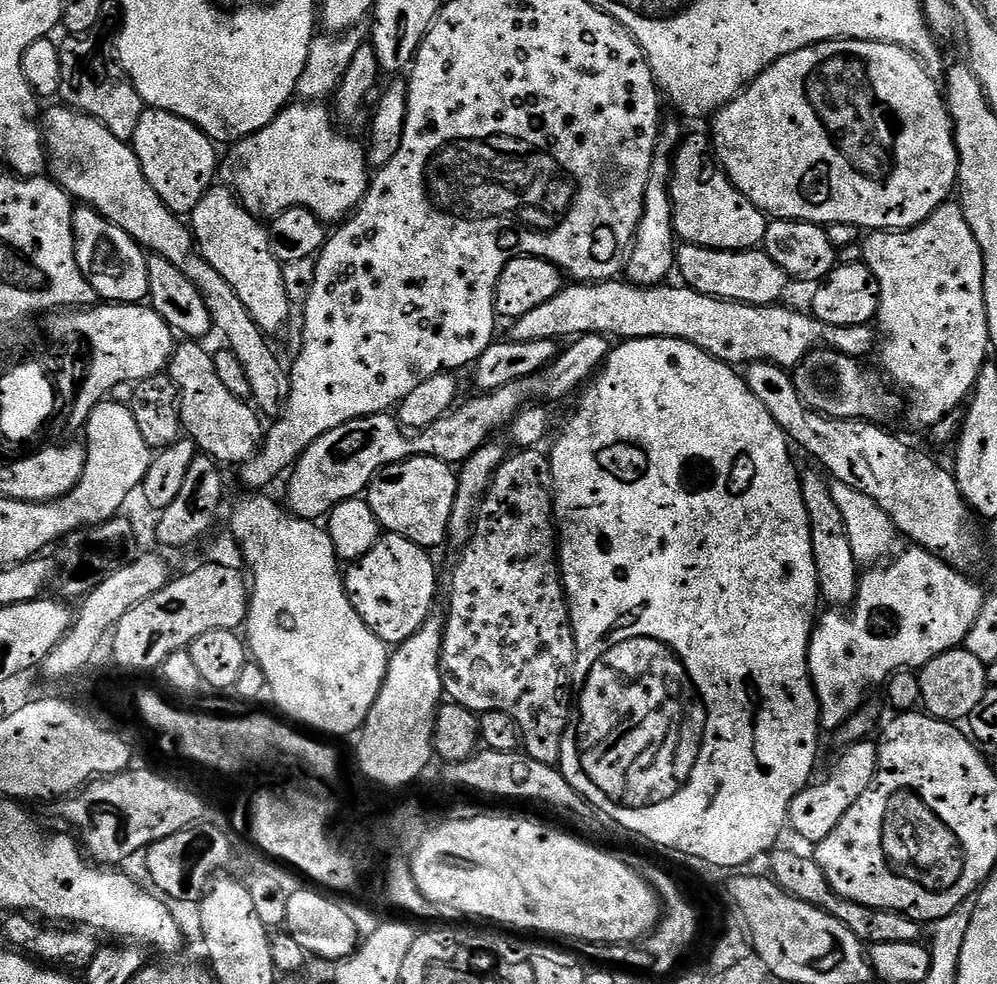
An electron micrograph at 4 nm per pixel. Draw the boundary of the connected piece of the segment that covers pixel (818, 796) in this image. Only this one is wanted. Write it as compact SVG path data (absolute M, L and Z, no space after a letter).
M871 739L860 740L856 744L849 744L843 749L845 752L836 760L836 765L828 772L828 777L821 784L817 782L809 783L794 798L791 808L788 809L788 819L790 828L793 828L804 840L809 840L812 846L822 842L838 822L842 822L842 817L870 786L876 777L878 770L879 747Z

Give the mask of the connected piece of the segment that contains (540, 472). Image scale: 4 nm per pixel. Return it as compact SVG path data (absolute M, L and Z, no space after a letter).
M520 450L517 456L509 455L498 466L492 476L488 493L476 509L472 525L472 536L463 545L460 561L452 572L452 589L448 592L448 616L444 620L444 641L440 651L440 673L444 683L444 696L451 703L461 704L469 712L501 712L510 714L518 722L524 739L523 751L539 764L559 765L564 735L568 733L570 721L574 716L574 673L576 671L576 635L572 633L572 620L568 616L568 598L564 594L564 581L560 578L558 560L558 529L554 519L554 496L552 493L552 461L540 450Z

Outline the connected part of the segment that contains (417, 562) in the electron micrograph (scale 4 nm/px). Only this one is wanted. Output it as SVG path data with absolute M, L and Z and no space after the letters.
M389 532L381 535L380 541L362 559L355 561L352 568L347 569L342 580L342 588L352 608L358 610L362 622L366 622L368 629L389 646L405 644L433 615L432 603L436 600L436 564L431 560L429 549L420 548L414 542L402 538L398 534Z

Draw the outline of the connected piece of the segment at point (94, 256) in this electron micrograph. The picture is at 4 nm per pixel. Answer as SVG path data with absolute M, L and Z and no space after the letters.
M81 207L75 213L74 224L76 229L76 261L82 270L84 280L96 292L101 301L114 304L139 304L148 295L147 262L148 256L145 249L137 244L136 239L126 230L122 230L114 222L110 222L101 212L93 208Z

